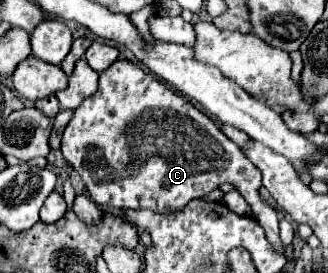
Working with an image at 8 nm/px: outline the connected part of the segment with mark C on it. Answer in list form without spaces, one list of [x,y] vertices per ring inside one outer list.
[[[117,60],[105,72],[99,74],[97,92],[87,98],[73,114],[67,124],[61,140],[61,152],[65,160],[77,170],[89,190],[89,196],[99,206],[109,208],[133,208],[133,210],[153,210],[157,214],[175,214],[187,206],[193,198],[203,198],[223,182],[231,182],[241,196],[251,204],[253,218],[265,228],[273,248],[285,254],[285,246],[279,240],[279,224],[277,212],[263,204],[259,198],[261,188],[261,172],[249,162],[249,158],[241,152],[241,148],[229,140],[209,116],[197,110],[185,96],[167,88],[161,80],[153,78],[139,64],[131,60]]]

